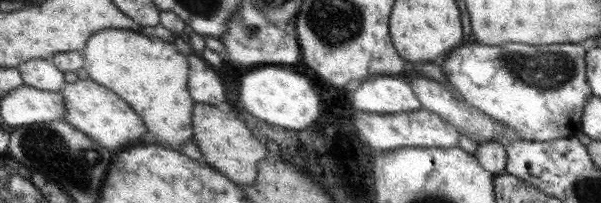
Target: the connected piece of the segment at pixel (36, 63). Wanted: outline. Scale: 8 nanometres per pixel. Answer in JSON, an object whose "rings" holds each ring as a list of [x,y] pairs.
{"rings":[[[29,59],[20,63],[17,69],[26,86],[50,92],[59,92],[64,87],[63,72],[51,60]]]}

